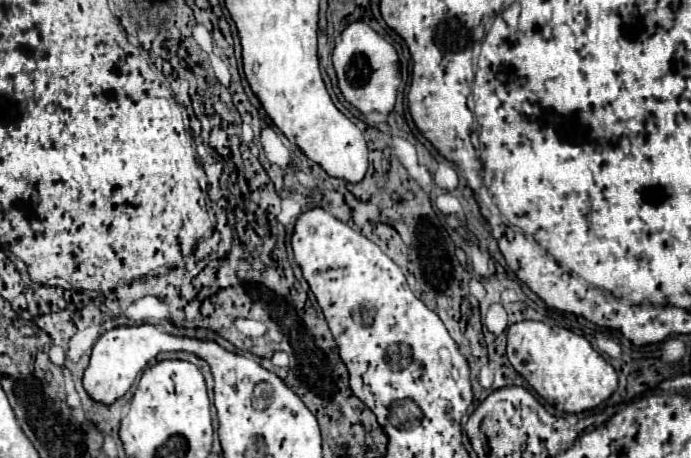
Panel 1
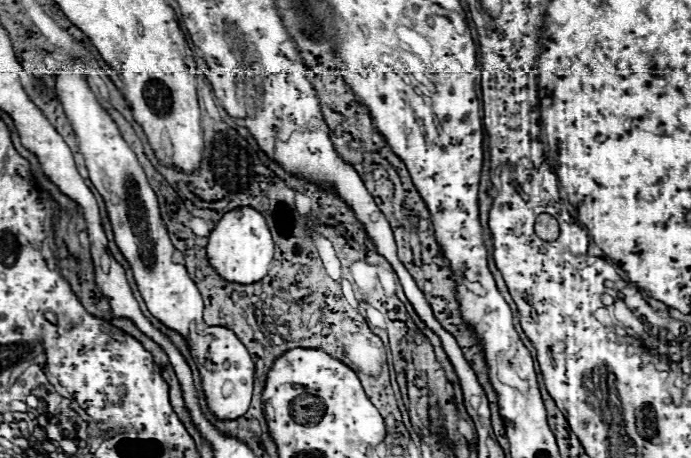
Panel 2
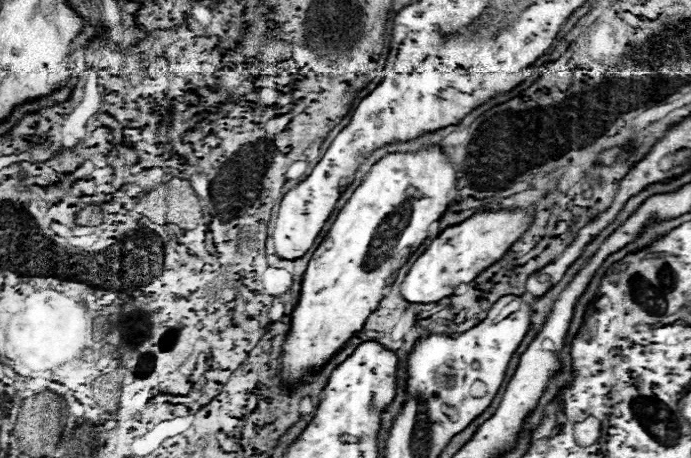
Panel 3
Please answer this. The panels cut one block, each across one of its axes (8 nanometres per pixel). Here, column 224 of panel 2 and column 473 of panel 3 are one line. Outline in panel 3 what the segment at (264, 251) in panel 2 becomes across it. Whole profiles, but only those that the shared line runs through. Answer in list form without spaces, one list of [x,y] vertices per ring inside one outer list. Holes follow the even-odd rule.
[[[522,208],[510,210],[484,210],[476,212],[464,222],[446,228],[440,236],[428,246],[428,250],[412,264],[410,274],[402,282],[402,296],[408,302],[428,304],[438,302],[446,296],[452,296],[460,284],[472,282],[484,268],[496,264],[510,246],[526,232],[530,226],[532,214]]]

